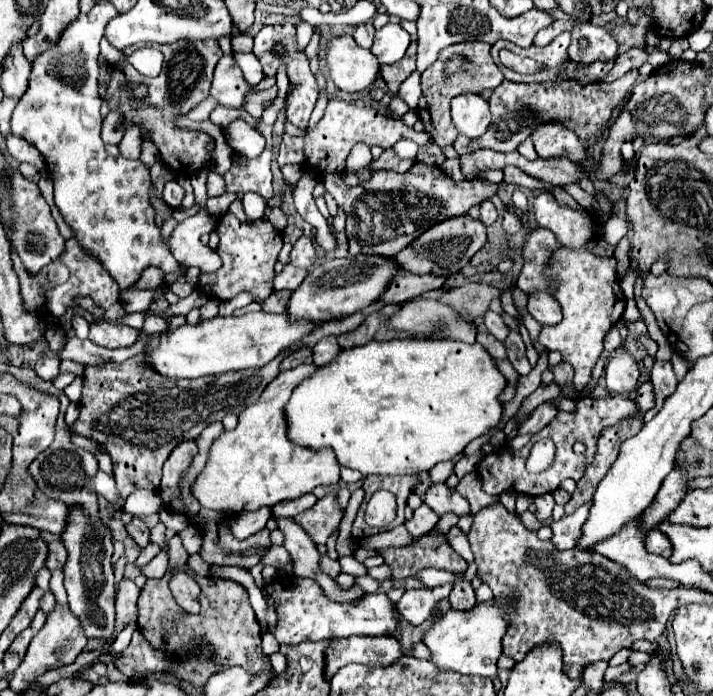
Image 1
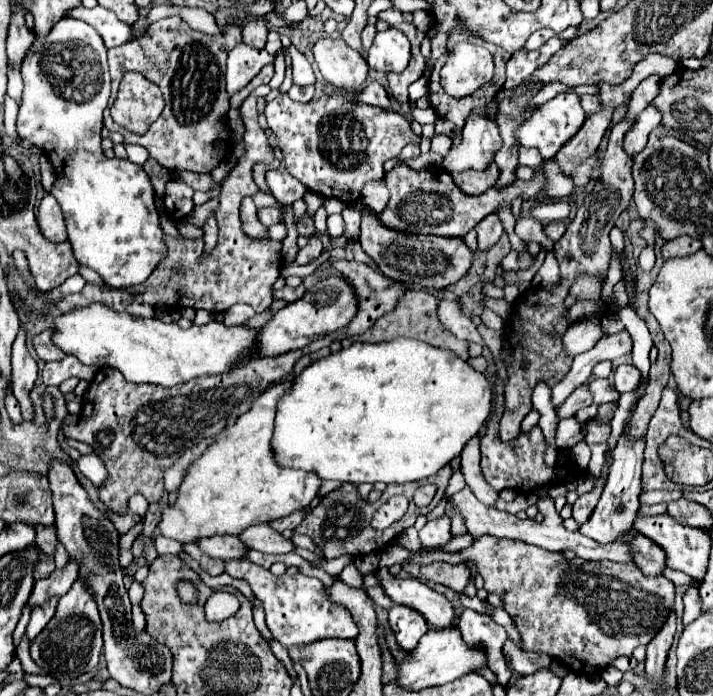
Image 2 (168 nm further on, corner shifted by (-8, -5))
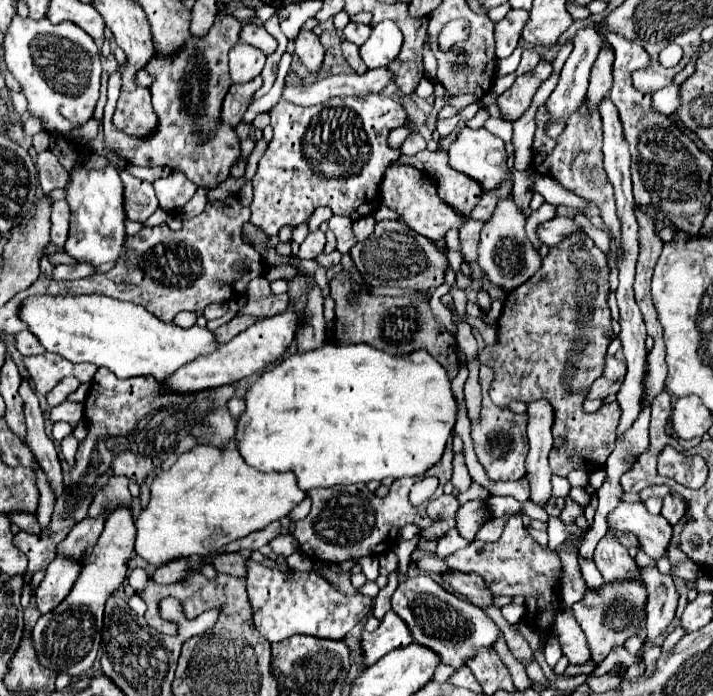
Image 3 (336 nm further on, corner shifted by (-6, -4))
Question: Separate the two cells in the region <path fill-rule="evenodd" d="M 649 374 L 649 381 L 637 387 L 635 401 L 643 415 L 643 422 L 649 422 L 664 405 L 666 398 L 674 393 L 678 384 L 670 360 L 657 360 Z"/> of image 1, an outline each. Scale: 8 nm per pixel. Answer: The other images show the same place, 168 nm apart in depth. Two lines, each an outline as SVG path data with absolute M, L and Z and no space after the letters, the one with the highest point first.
M657 360L649 374L649 381L654 392L654 407L643 414L643 422L649 422L664 405L666 398L674 393L678 384L676 374L670 360Z
M650 381L637 387L635 401L638 407L640 407L642 415L654 407L654 392Z

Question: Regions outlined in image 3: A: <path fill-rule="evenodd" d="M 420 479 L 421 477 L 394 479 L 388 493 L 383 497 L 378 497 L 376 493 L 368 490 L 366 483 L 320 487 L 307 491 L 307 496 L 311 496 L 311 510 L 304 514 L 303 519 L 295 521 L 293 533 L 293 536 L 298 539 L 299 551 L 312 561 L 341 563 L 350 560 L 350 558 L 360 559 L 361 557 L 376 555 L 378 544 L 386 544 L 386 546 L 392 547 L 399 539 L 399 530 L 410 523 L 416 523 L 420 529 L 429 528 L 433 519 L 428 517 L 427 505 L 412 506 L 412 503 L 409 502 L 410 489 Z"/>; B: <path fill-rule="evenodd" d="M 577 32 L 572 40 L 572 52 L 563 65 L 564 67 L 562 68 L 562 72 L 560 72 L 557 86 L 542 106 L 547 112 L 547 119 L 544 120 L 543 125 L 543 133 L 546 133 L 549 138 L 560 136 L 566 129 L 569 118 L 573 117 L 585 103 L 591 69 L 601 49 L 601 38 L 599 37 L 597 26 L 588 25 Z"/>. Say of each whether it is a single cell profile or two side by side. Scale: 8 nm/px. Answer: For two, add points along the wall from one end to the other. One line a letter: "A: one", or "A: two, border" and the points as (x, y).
A: one
B: one

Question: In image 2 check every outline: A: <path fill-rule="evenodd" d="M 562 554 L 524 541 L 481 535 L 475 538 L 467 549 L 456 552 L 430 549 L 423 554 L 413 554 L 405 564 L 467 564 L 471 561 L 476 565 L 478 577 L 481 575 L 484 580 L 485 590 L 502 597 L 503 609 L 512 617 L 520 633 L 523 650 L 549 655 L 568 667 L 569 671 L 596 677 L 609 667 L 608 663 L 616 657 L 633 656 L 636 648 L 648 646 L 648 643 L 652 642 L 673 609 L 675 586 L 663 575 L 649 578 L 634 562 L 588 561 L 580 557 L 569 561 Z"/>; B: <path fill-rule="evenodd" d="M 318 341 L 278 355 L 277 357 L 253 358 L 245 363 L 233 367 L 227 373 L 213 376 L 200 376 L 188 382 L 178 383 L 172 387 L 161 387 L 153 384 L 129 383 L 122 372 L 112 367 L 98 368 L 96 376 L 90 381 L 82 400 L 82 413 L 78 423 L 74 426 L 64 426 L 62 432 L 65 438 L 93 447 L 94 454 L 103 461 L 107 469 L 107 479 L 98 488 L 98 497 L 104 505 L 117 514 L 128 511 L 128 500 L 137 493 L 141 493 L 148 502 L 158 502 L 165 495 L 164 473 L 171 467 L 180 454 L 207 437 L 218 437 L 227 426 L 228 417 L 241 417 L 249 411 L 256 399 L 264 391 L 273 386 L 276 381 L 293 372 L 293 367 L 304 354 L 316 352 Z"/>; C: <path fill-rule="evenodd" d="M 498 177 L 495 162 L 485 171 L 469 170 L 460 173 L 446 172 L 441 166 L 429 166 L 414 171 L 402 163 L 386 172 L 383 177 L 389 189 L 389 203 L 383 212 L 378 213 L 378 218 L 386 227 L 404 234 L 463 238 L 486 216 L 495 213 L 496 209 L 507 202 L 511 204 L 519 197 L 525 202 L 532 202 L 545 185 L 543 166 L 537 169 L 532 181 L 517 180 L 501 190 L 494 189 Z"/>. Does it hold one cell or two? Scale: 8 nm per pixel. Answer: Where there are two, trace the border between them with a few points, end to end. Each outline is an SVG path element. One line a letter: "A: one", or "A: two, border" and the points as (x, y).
A: one
B: one
C: two, border (449, 172), (455, 184), (468, 194), (480, 194), (491, 186), (493, 187)

